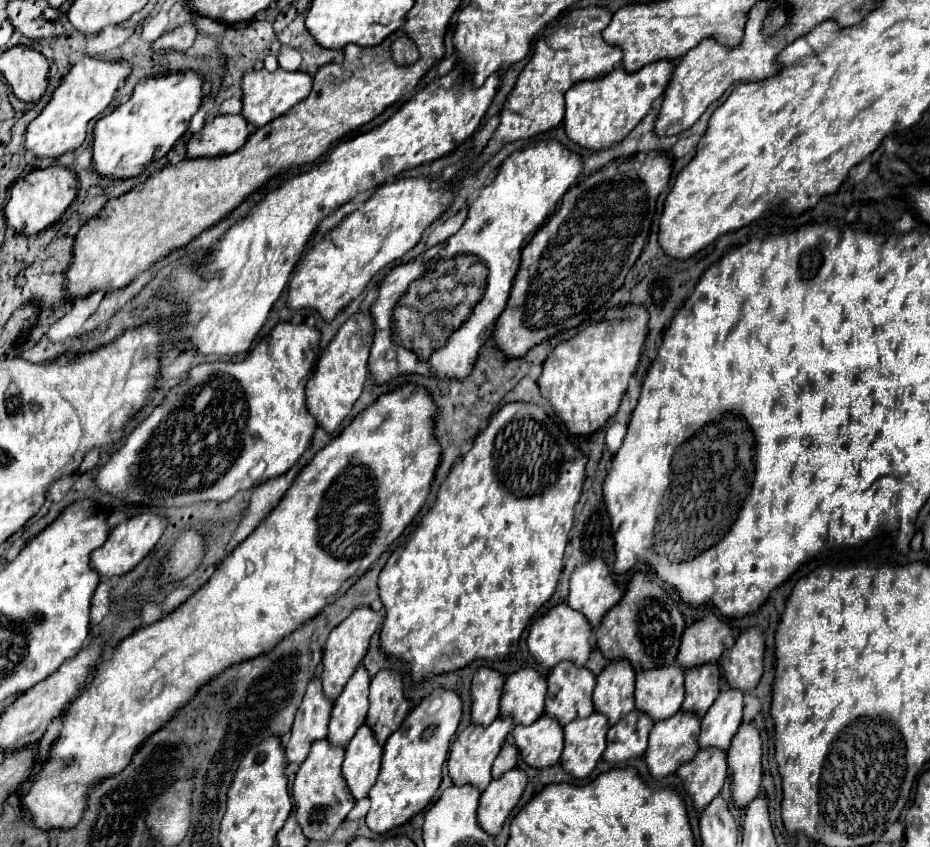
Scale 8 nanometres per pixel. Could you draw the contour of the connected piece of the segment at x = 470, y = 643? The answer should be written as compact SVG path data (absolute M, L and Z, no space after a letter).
M509 402L497 414L493 414L487 428L481 430L479 436L475 438L473 448L461 458L461 462L457 462L451 468L447 480L439 486L431 510L423 516L421 524L415 528L411 538L405 542L405 546L397 548L391 554L391 558L387 560L379 576L379 596L385 608L385 622L381 628L381 648L389 656L395 656L409 664L413 682L423 682L435 674L445 674L445 672L465 668L473 660L497 660L509 654L511 644L519 640L529 620L545 602L549 602L549 598L555 592L563 568L563 552L569 542L567 536L573 526L573 510L575 504L579 502L583 480L585 480L585 464L587 458L567 440L563 430L543 412L543 408L525 402Z

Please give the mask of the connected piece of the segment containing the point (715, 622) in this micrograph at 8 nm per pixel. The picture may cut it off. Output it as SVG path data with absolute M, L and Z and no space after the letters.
M709 614L701 622L695 622L689 628L685 628L677 664L683 670L689 670L695 666L717 662L723 650L733 646L733 642L735 642L733 628L729 628L717 616Z

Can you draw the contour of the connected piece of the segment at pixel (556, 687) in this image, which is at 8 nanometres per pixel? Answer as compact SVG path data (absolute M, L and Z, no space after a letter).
M571 662L557 664L549 678L547 678L547 700L545 700L545 714L559 720L559 724L569 724L569 720L585 718L593 714L593 694L595 676L587 668L575 668Z

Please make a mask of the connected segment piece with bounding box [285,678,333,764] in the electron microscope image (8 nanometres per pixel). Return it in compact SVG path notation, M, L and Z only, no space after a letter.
M319 678L311 680L307 694L301 702L301 708L297 712L291 738L285 746L287 762L301 764L307 758L311 744L321 738L327 738L327 724L331 718L331 710L333 704L325 698L321 680Z

